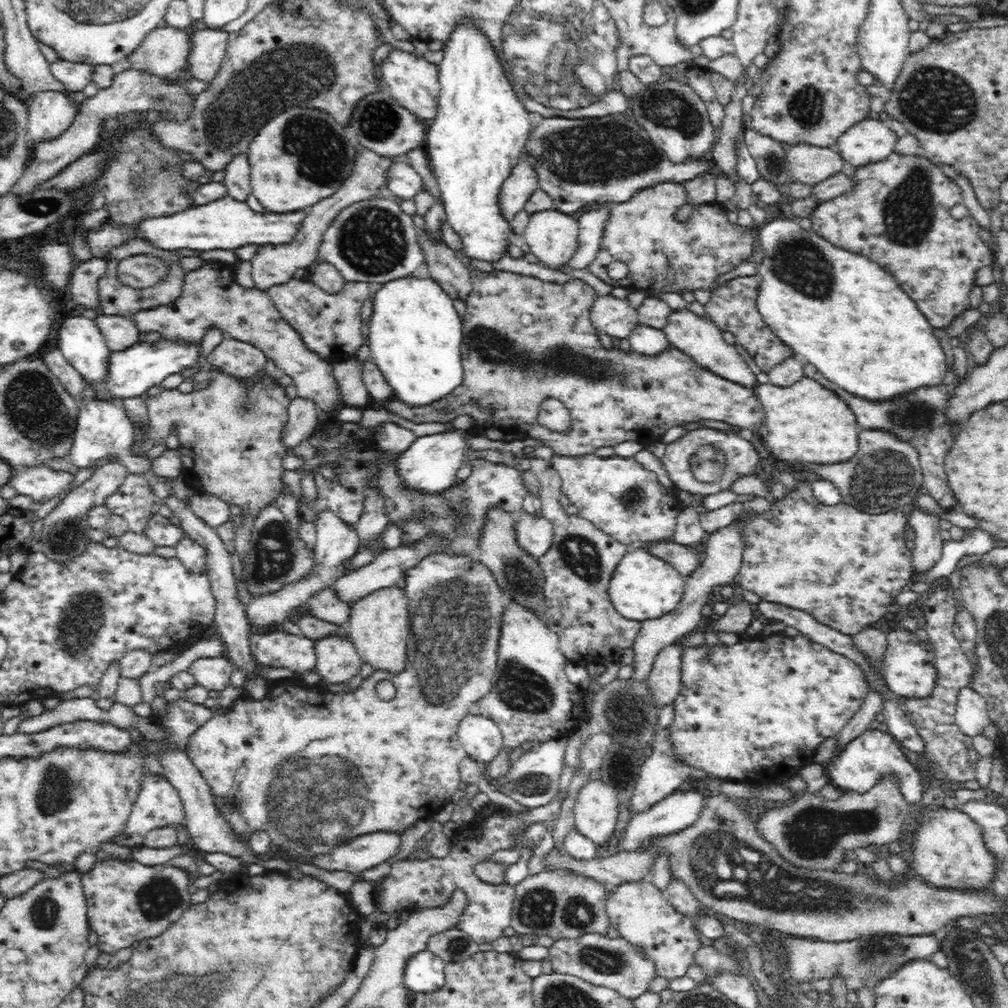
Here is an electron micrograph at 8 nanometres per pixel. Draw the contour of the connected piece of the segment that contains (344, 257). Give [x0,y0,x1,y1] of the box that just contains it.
[320,197,426,284]

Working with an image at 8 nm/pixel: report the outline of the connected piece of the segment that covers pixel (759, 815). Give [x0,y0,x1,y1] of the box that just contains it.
[753,762,914,872]

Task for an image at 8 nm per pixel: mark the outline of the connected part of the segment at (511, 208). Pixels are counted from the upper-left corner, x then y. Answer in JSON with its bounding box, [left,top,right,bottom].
[500,156,538,220]

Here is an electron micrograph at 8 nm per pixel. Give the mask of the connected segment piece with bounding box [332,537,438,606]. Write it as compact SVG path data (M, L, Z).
M426 537L418 541L413 547L400 546L395 549L388 549L377 554L376 558L372 558L370 564L364 564L360 568L356 568L356 570L352 569L340 578L337 578L332 588L336 590L337 596L342 601L352 606L355 601L359 601L362 597L368 596L371 592L394 586L405 571L414 568L422 558L428 556L430 553L434 553L436 548L438 548L438 541Z

